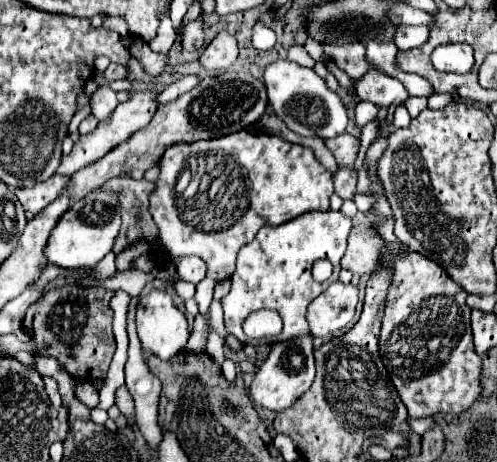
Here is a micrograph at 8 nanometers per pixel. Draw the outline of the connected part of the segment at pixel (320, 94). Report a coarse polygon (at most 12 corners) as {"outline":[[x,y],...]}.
{"outline":[[275,60],[263,84],[299,136],[345,132],[347,110],[315,70]]}

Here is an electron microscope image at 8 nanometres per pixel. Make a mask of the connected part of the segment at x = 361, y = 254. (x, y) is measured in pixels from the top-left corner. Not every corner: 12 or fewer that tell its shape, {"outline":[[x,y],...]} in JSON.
{"outline":[[355,226],[347,238],[343,268],[371,274],[379,264],[373,228]]}

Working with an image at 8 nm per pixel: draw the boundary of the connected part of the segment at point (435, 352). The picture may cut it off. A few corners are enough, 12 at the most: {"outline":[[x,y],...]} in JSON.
{"outline":[[395,256],[379,350],[411,418],[481,392],[467,292]]}

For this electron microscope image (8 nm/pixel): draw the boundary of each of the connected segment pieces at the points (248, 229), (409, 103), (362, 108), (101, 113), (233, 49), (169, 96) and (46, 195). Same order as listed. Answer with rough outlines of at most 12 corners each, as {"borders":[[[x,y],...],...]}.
{"borders":[[[239,130],[159,160],[151,216],[211,306],[265,224],[329,210],[311,148]],[[407,98],[405,108],[411,118],[427,108],[427,98]],[[359,102],[355,108],[355,126],[361,130],[375,120],[379,108]],[[101,86],[93,100],[93,116],[105,120],[117,108],[117,96]],[[219,32],[199,56],[205,70],[223,72],[237,60],[237,40]],[[183,76],[157,96],[157,104],[173,102],[189,92],[199,76]],[[59,174],[29,188],[15,188],[25,212],[41,212],[69,178]]]}

